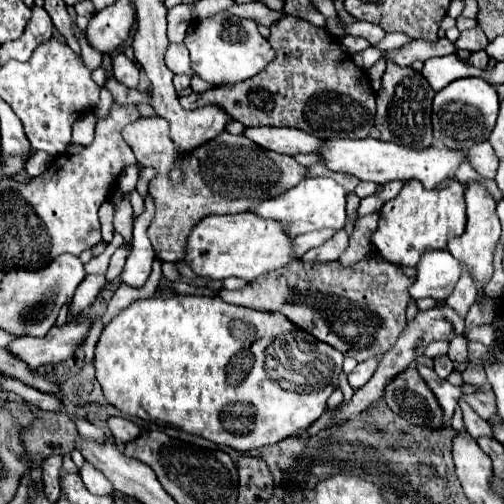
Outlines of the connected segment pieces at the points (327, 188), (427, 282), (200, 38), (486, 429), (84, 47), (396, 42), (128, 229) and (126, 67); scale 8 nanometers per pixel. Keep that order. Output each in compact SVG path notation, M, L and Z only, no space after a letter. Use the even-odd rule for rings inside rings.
M307 177L307 181L301 181L301 185L295 185L293 189L289 189L289 193L283 193L281 197L275 197L273 201L263 201L261 205L253 207L251 211L255 211L257 215L261 215L265 219L281 221L293 237L299 233L317 231L317 229L343 229L343 225L345 225L345 191L333 179Z
M429 249L419 259L417 279L409 287L409 295L413 299L421 299L421 297L443 299L453 291L459 273L461 273L461 265L449 251Z
M225 11L203 21L193 21L187 29L185 47L191 51L193 71L211 85L235 85L245 81L265 69L265 65L273 59L273 49L267 39L259 35L257 23L235 19Z
M462 398L459 399L458 404L463 412L466 429L472 437L475 439L480 436L493 437L492 428L487 421L483 420L477 413L475 413L475 411L471 410L471 407L469 407Z
M72 20L72 28L81 47L81 56L89 69L95 70L102 67L103 54L92 48L86 40L84 32L78 27L75 20Z
M387 33L387 37L385 37L385 41L381 43L381 45L377 45L379 49L385 49L385 51L393 51L393 49L401 49L401 47L405 47L405 45L409 45L413 39L407 35L405 37L405 33Z
M115 191L111 199L117 203L115 229L121 233L127 243L131 243L131 241L133 241L133 209L131 209L131 203L129 203L129 199L127 199L123 193L119 193L119 191Z
M119 53L113 59L113 77L119 83L127 85L129 89L137 89L139 87L139 69L123 53Z

